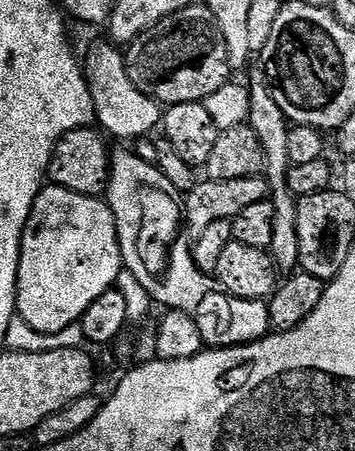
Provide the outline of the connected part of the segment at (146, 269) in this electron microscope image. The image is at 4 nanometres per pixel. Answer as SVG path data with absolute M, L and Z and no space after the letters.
M132 149L120 151L117 155L115 152L111 161L106 202L116 222L123 266L134 273L146 293L157 304L160 302L164 309L184 311L190 316L195 316L196 311L210 310L213 280L191 261L172 267L172 259L168 256L168 250L180 235L180 227L182 231L182 203L170 193L174 186L169 176L156 163L142 161Z

